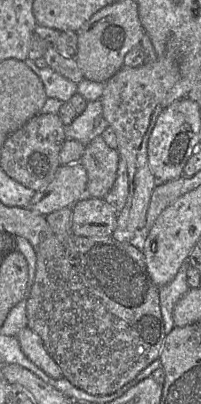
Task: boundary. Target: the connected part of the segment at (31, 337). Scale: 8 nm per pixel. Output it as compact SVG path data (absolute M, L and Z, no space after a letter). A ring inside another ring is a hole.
M28 326L21 329L16 336L24 355L48 376L63 378L62 371L44 347L41 337Z

